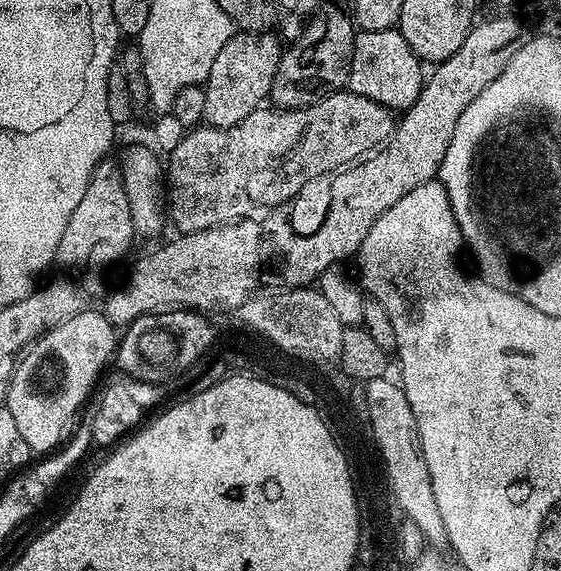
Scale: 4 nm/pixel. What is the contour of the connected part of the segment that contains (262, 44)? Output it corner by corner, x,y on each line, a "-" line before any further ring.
234,32
233,37
223,43
223,51
215,55
215,63
211,63
211,75
203,85
204,124
215,128
229,128
251,115
251,111
262,108
272,91
282,52
282,42
272,32
256,33
254,37

